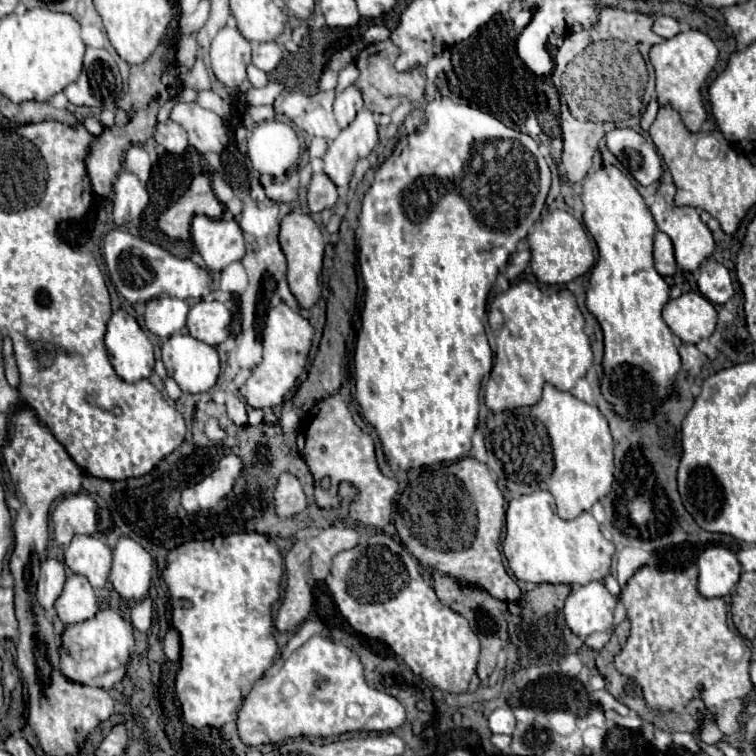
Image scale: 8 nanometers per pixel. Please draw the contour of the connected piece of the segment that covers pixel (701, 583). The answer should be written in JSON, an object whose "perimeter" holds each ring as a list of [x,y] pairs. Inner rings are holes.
{"perimeter":[[[727,547],[705,549],[697,559],[697,567],[699,567],[697,591],[705,599],[729,595],[741,575],[741,565],[735,553]]]}

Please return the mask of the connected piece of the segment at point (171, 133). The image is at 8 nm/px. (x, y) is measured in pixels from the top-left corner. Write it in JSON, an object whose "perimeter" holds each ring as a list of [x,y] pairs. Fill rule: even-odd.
{"perimeter":[[[171,119],[165,123],[157,123],[153,137],[169,153],[183,153],[185,147],[189,145],[187,143],[187,131],[179,123],[173,123]]]}

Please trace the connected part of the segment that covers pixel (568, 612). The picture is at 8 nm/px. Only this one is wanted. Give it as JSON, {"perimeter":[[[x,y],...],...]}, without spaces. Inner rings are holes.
{"perimeter":[[[591,581],[583,587],[573,587],[563,609],[567,627],[579,637],[603,633],[613,625],[615,605],[617,599],[605,589],[601,581]]]}

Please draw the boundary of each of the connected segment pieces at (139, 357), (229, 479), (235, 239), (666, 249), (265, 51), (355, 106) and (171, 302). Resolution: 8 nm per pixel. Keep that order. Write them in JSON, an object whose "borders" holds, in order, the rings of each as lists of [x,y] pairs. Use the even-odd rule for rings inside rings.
{"borders":[[[[125,309],[111,313],[107,321],[105,347],[111,365],[123,381],[147,379],[153,373],[153,345],[133,315]]],[[[235,453],[225,455],[209,475],[205,475],[199,483],[183,489],[181,493],[183,509],[193,513],[217,507],[219,501],[233,491],[233,485],[241,469],[243,469],[241,457],[237,457]]],[[[195,215],[191,223],[191,239],[195,249],[205,259],[209,271],[221,271],[245,255],[243,231],[235,219],[211,219],[207,215]]],[[[657,231],[655,233],[655,269],[659,275],[663,277],[671,277],[677,269],[675,265],[675,255],[673,255],[673,243],[669,239],[667,233],[663,231]]],[[[275,41],[253,43],[253,65],[261,71],[273,71],[281,61],[281,47]]],[[[355,85],[345,89],[343,93],[337,93],[335,103],[333,103],[333,111],[335,111],[335,119],[337,119],[339,127],[345,129],[355,119],[357,111],[361,107],[363,107],[363,99],[361,99],[361,93]]],[[[157,297],[147,303],[145,325],[151,333],[159,337],[169,337],[175,331],[183,329],[189,305],[177,297]]]]}

